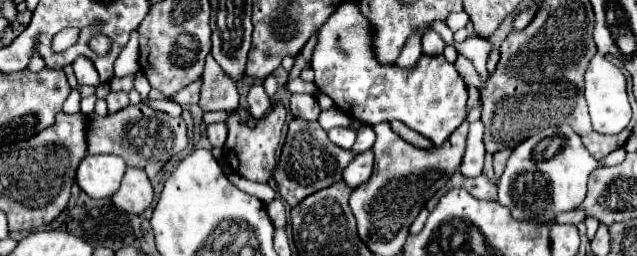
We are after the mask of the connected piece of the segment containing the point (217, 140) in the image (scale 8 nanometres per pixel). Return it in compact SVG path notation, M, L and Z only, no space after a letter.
M225 122L209 124L207 126L207 138L209 138L213 148L221 148L225 144L225 138L227 138L227 126L225 126Z

